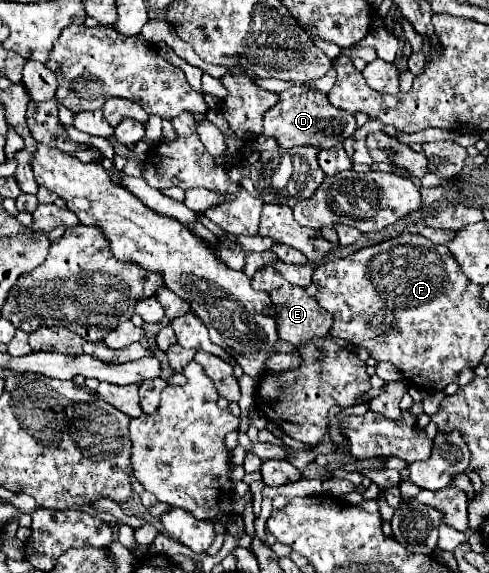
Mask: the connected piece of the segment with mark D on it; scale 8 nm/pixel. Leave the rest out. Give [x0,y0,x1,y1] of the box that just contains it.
[263,88,357,148]

